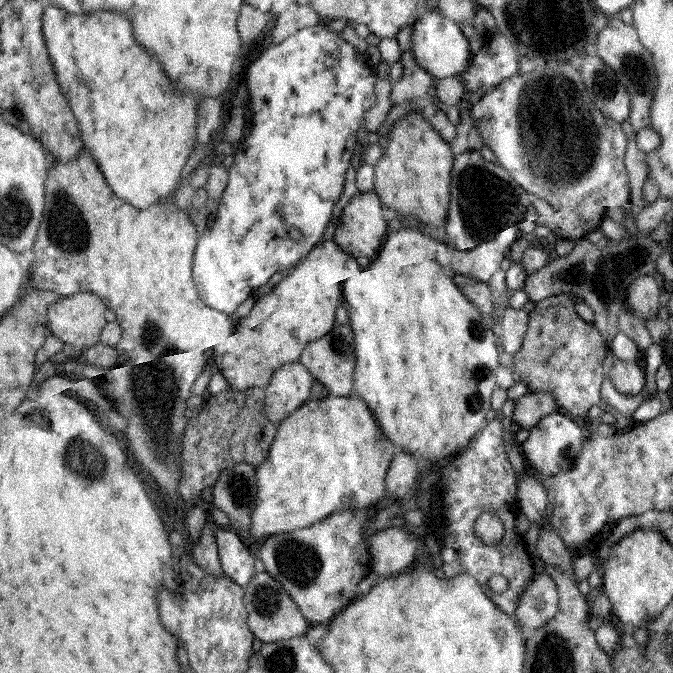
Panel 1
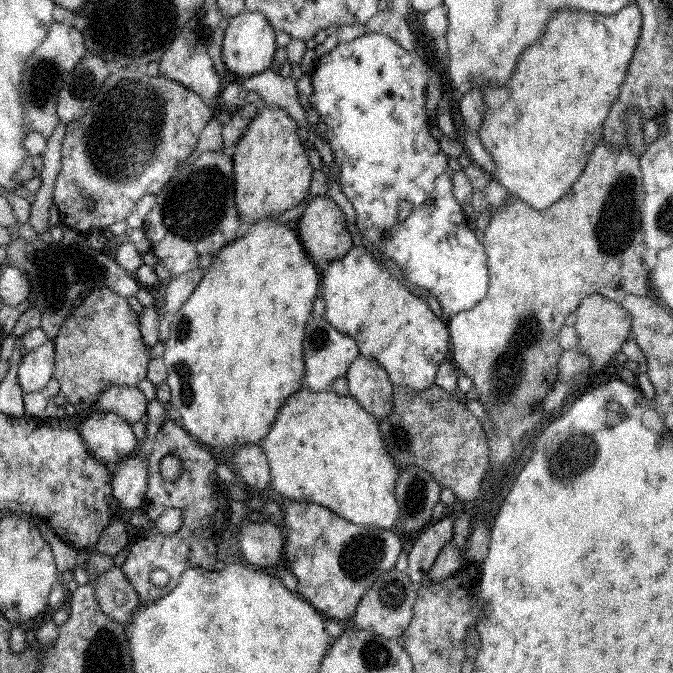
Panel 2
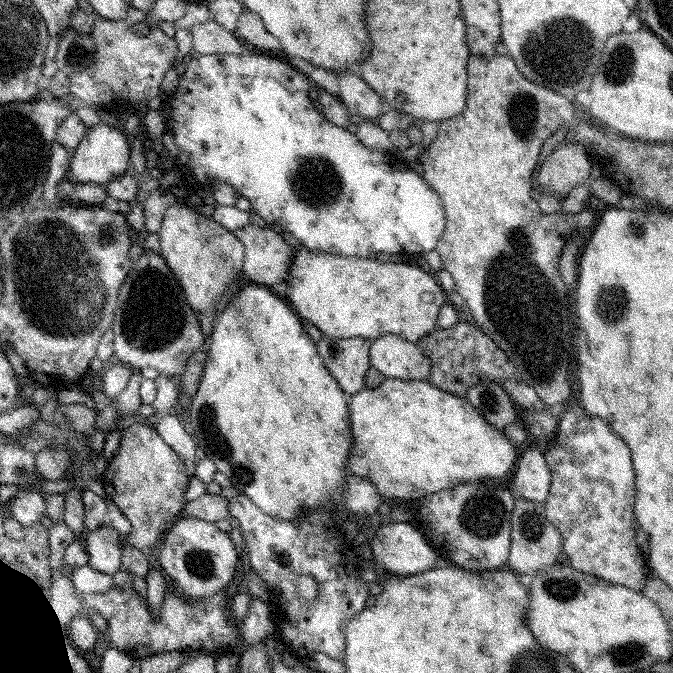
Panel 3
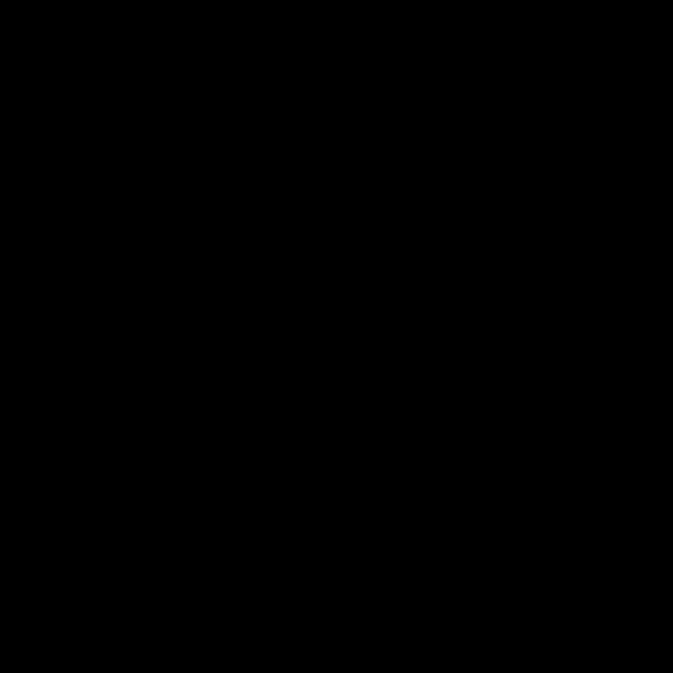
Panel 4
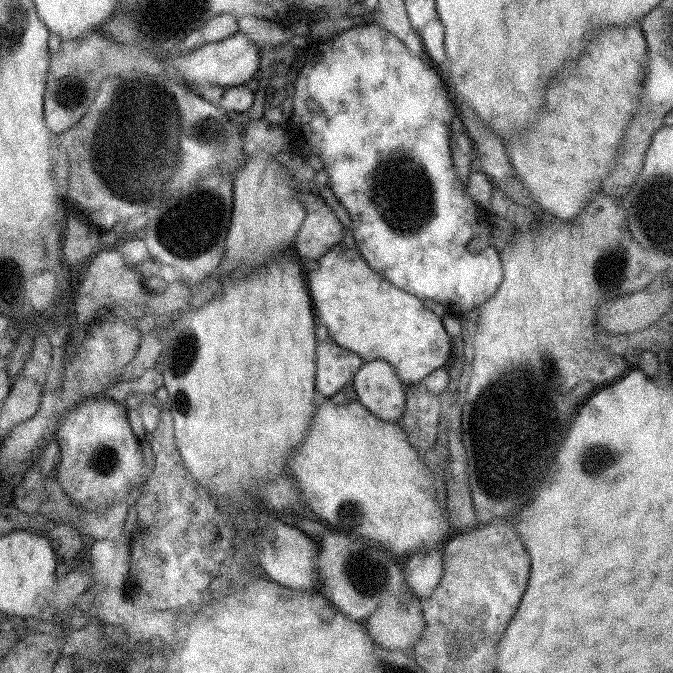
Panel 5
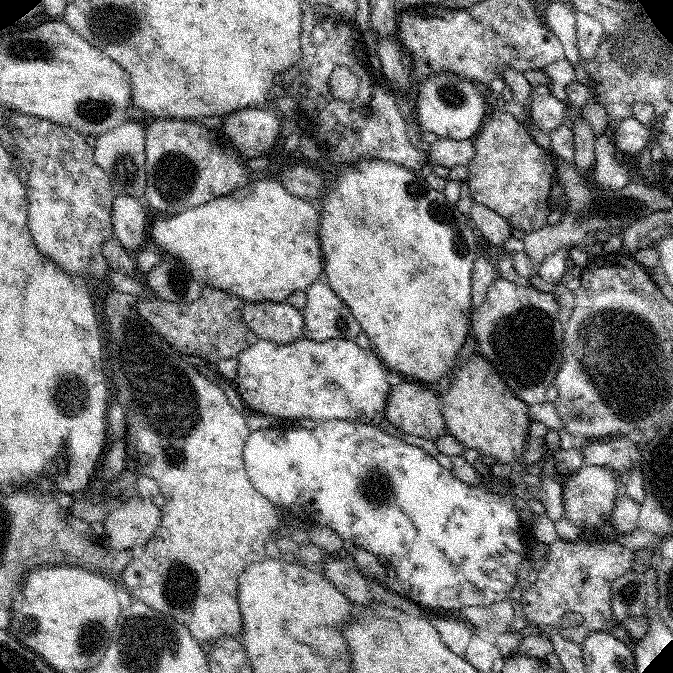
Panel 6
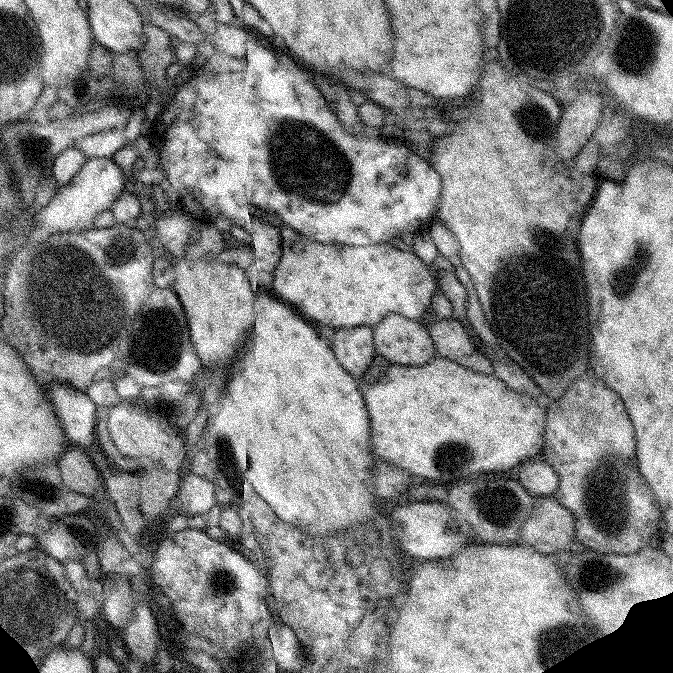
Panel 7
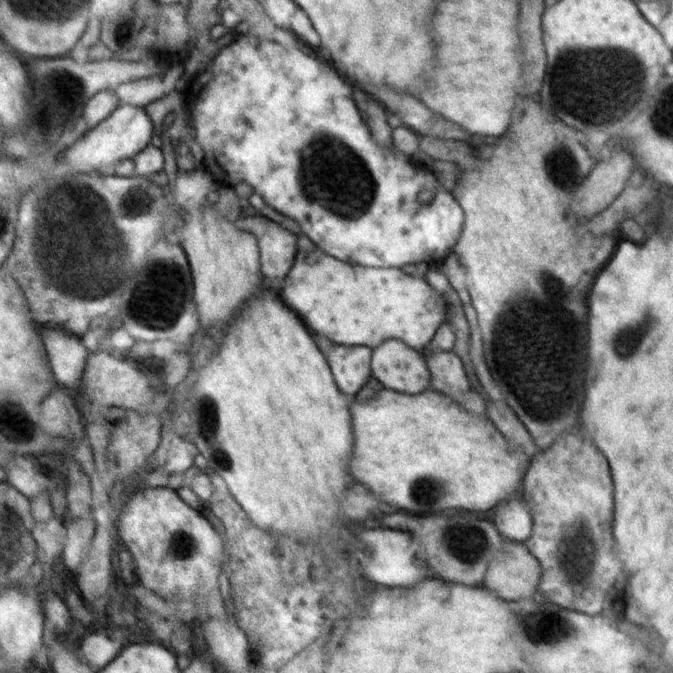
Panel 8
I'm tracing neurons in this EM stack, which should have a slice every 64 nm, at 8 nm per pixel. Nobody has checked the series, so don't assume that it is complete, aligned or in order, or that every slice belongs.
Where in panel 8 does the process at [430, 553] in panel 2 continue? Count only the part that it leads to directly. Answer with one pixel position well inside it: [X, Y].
[513, 520]

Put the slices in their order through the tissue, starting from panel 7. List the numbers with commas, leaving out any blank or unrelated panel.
7, 8, 5, 3, 6, 1, 2

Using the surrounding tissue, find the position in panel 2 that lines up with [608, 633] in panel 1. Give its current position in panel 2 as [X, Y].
[52, 630]

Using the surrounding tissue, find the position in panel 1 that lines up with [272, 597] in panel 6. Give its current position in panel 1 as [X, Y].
[134, 171]

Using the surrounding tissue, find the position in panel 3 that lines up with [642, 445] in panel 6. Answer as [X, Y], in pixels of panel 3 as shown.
[45, 196]

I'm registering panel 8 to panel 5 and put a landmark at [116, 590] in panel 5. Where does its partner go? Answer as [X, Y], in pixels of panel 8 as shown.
[241, 659]

